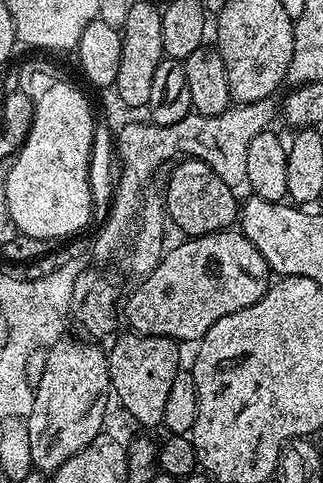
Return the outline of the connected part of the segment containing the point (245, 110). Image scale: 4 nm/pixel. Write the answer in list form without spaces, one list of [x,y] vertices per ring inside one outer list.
[[[267,97],[254,103],[245,105],[233,104],[226,111],[218,115],[202,115],[195,111],[188,114],[178,123],[169,125],[153,125],[140,121],[132,121],[129,125],[124,125],[115,136],[114,145],[118,150],[118,176],[115,178],[115,194],[111,201],[110,212],[103,222],[104,230],[100,233],[100,238],[96,241],[96,257],[100,261],[120,261],[124,269],[129,269],[132,273],[146,275],[154,271],[154,267],[160,262],[161,257],[166,252],[164,245],[164,221],[166,225],[166,209],[161,198],[152,193],[148,193],[148,184],[152,181],[152,176],[169,163],[180,158],[196,157],[202,163],[206,163],[222,179],[222,183],[233,187],[243,186],[247,182],[246,175],[246,147],[250,147],[250,139],[254,135],[265,132],[268,125],[275,117],[278,117],[278,105],[272,97]]]

